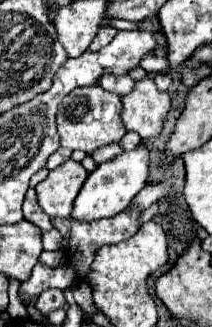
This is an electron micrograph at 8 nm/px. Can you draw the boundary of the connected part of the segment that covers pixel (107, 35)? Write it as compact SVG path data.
M104 25L104 27L98 31L96 39L92 41L90 51L100 51L104 45L108 45L108 43L112 41L112 37L114 37L114 35L116 35L116 29L114 29L114 27L110 27L110 25Z

